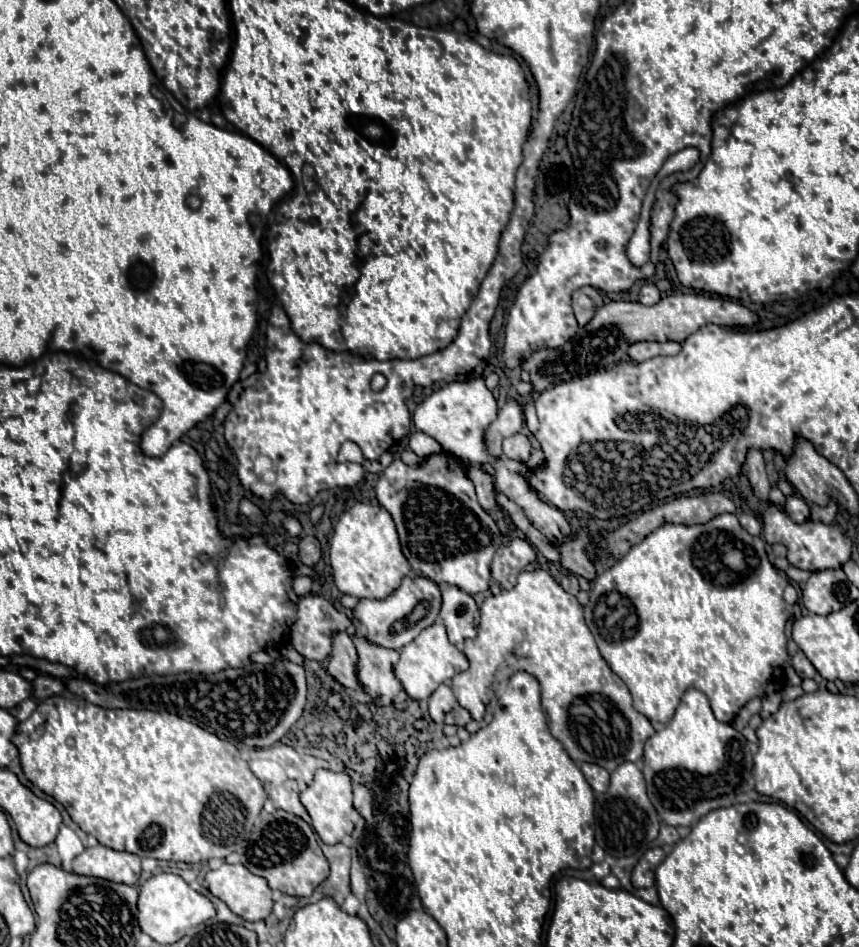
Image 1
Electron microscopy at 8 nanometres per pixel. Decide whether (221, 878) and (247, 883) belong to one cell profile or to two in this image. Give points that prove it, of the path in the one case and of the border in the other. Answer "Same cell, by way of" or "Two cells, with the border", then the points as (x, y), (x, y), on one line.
Same cell, by way of (234, 879)

